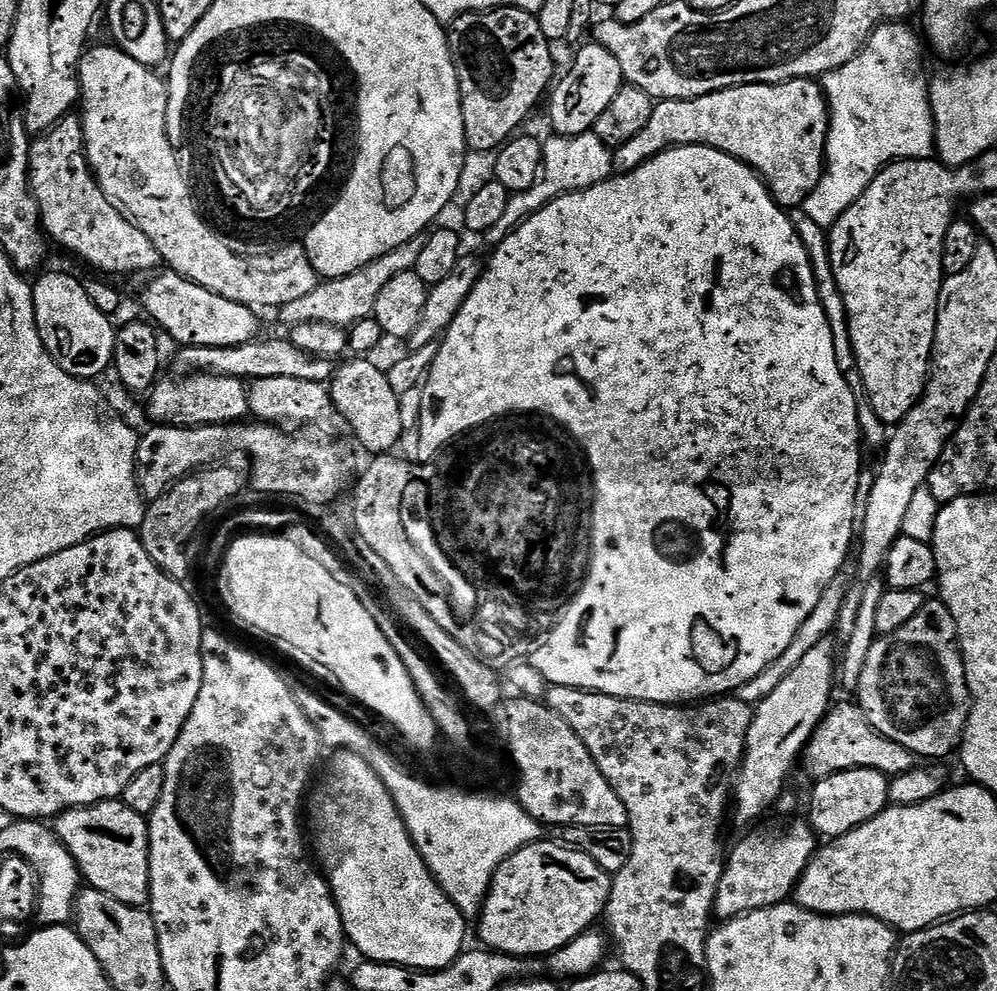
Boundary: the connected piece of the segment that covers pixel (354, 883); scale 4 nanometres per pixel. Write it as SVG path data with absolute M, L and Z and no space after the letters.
M336 750L331 753L332 761L328 764L328 773L324 776L324 781L320 785L313 787L310 792L310 799L306 804L306 816L312 819L312 832L310 828L310 840L316 843L316 856L319 867L322 869L323 875L326 877L332 897L336 899L336 905L340 911L342 918L342 926L344 934L349 945L352 944L361 952L363 959L368 962L378 964L397 964L403 968L421 968L422 970L438 970L445 968L454 963L460 957L460 953L465 951L464 944L464 924L466 918L458 910L458 906L454 906L454 902L450 902L450 898L442 890L442 886L438 886L438 882L432 877L432 871L426 866L426 862L422 858L420 851L416 849L416 844L410 838L408 828L404 824L400 812L396 809L396 803L391 794L386 790L386 786L381 782L380 775L368 765L364 757L359 756L351 750Z

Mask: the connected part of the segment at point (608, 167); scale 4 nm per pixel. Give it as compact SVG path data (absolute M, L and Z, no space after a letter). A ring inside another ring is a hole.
M595 131L583 132L577 136L558 136L549 135L549 140L543 141L544 146L544 167L540 169L540 179L530 186L530 190L518 192L508 197L506 214L490 230L483 233L482 240L485 240L489 246L495 246L503 242L507 236L515 230L519 224L525 224L538 210L542 210L551 200L557 200L559 196L565 196L567 192L581 192L590 186L598 186L603 180L608 180L614 175L612 171L612 154L613 149L608 148L602 138L596 136Z

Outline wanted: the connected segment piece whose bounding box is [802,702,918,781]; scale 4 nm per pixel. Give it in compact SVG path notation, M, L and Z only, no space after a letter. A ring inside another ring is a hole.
M833 703L824 715L824 721L816 727L816 733L810 738L808 747L802 753L802 764L812 771L813 781L822 780L846 770L855 768L873 768L889 778L909 772L917 767L918 758L906 746L898 746L890 738L886 738L866 718L859 703Z

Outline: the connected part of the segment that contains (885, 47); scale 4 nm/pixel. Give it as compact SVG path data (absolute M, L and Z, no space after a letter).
M885 22L876 27L874 31L870 34L870 38L868 41L864 43L863 48L857 52L854 58L850 58L850 62L846 62L843 64L841 68L838 70L830 70L827 72L822 78L822 87L824 90L824 99L828 101L828 137L826 138L826 146L824 147L824 172L820 175L820 181L818 182L818 186L814 186L814 190L810 195L806 198L806 202L802 205L802 213L804 212L804 216L809 220L811 227L816 230L830 230L834 225L838 222L838 218L842 218L842 214L846 214L846 210L850 210L850 206L854 206L854 202L858 202L858 198L862 198L862 194L868 189L870 186L870 182L874 182L874 178L876 177L877 172L882 168L888 167L889 164L895 164L898 160L930 160L933 159L935 150L936 150L936 123L932 118L932 103L930 102L930 98L928 97L928 89L930 87L930 76L929 73L924 73L924 60L920 57L920 40L921 37L918 35L916 37L916 32L912 28L907 28L907 23L904 22Z

